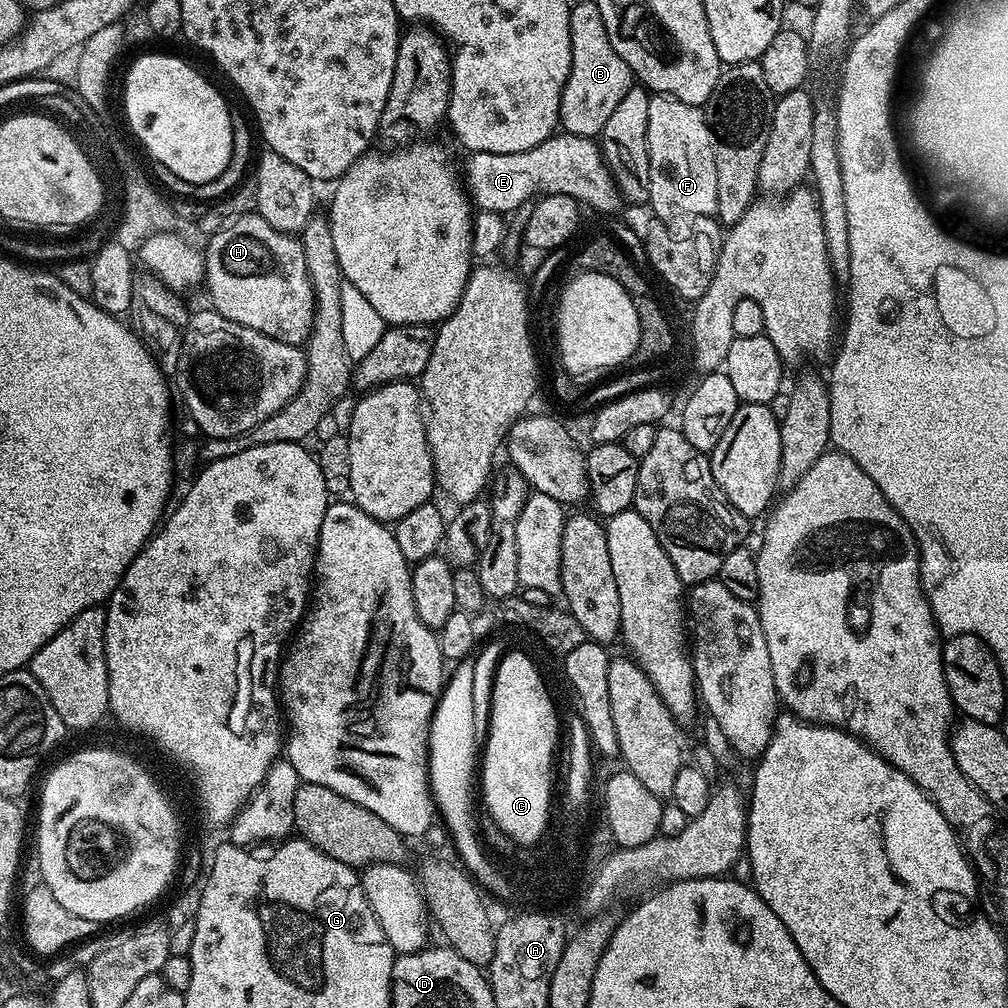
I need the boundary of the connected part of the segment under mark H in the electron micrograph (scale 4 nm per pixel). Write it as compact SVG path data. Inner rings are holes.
M251 214L236 217L220 232L209 235L206 242L206 289L214 311L230 322L258 330L278 342L303 345L312 329L316 299L306 270L306 254L299 239L287 232L274 230L274 226L270 226L270 222L259 214Z

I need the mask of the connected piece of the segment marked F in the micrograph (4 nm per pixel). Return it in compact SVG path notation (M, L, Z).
M656 94L650 102L648 119L648 157L650 158L650 178L648 179L648 204L651 215L671 228L677 234L689 231L688 224L699 216L715 217L718 206L718 170L714 166L717 141L714 129L704 115L703 107L687 104L673 96Z

